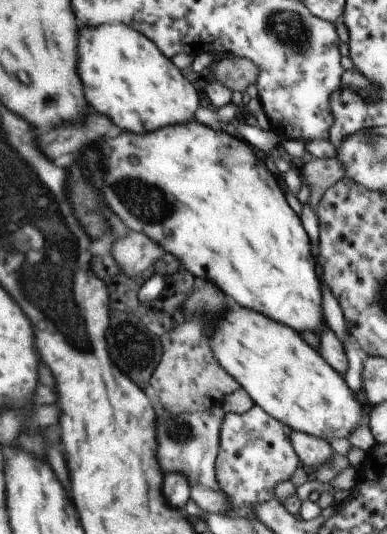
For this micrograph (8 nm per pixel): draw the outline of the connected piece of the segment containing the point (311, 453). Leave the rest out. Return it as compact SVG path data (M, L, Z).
M294 430L291 439L293 450L297 452L297 456L302 460L302 466L307 472L312 468L322 466L324 462L328 462L328 458L333 456L332 448L322 438Z

